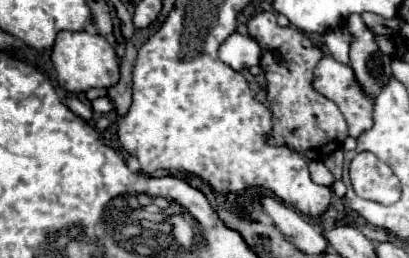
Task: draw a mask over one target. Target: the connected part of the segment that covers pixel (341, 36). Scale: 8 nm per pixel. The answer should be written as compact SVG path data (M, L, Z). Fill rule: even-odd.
M346 25L334 29L334 31L328 31L324 35L324 43L330 51L330 55L334 59L338 59L340 63L348 63L348 49L350 49L350 33L346 31Z

